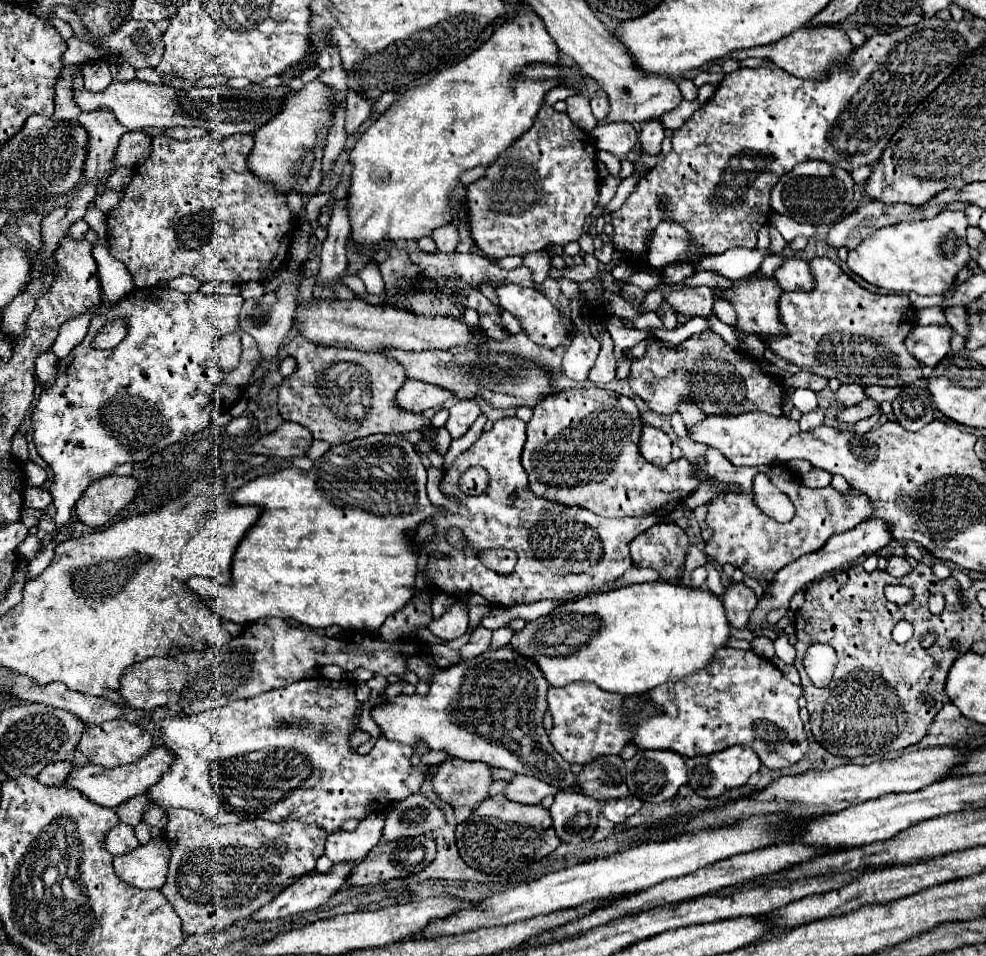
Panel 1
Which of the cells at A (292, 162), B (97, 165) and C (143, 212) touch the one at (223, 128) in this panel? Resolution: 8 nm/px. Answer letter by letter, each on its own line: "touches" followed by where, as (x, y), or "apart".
A: touches (273, 116)
B: touches (111, 113)
C: touches (229, 136)

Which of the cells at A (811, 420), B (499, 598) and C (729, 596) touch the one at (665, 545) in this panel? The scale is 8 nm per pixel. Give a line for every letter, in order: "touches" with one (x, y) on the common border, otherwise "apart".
A: apart
B: touches (635, 537)
C: apart

